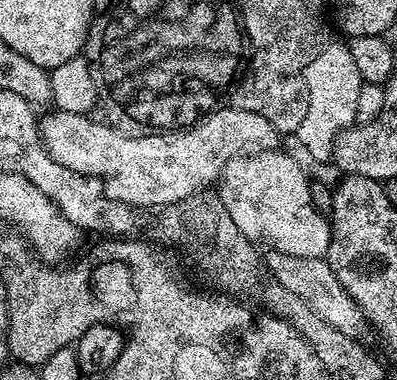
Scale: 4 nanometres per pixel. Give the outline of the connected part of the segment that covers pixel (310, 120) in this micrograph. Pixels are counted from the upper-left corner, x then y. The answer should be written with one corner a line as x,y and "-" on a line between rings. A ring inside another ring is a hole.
345,45
329,47
326,51
318,50
305,66
303,86
309,104
307,117
303,117
303,125
299,125
295,139
309,150
313,158
328,160
332,156
337,136
358,118
357,98
362,82
359,69

